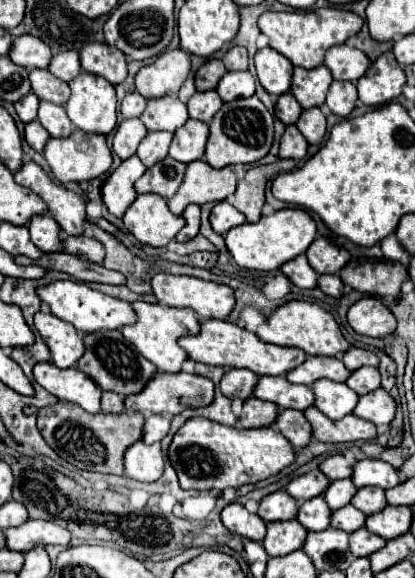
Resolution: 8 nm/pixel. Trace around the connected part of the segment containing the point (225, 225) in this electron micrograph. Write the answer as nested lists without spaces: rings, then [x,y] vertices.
[[[219,201],[213,209],[211,209],[211,227],[215,233],[225,235],[229,229],[243,225],[245,223],[245,215],[239,213],[233,205],[229,205],[227,201]]]

